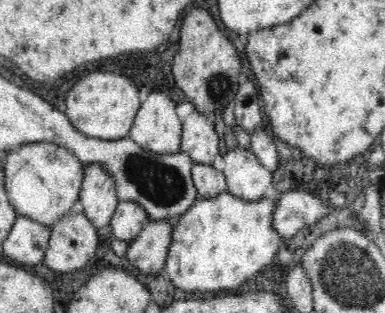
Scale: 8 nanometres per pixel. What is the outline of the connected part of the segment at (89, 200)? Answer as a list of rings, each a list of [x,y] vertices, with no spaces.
[[[89,165],[83,171],[77,208],[98,229],[109,226],[120,200],[111,174],[100,165]]]

